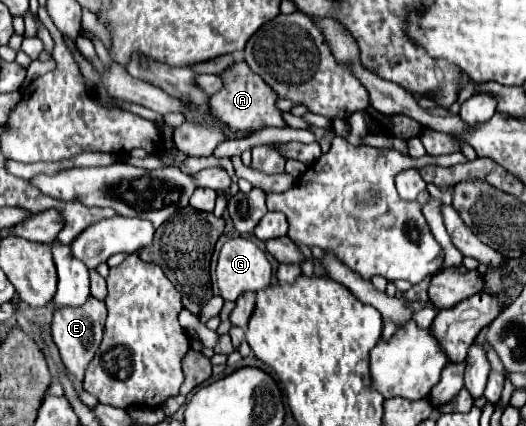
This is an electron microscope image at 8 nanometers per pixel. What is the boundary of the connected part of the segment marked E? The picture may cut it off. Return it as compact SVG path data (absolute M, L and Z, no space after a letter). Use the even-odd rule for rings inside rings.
M88 299L84 307L64 307L64 311L54 311L52 339L60 351L68 375L72 375L78 381L84 381L84 371L88 369L88 363L94 359L96 349L100 347L104 321L106 321L106 305L100 303L98 299Z

